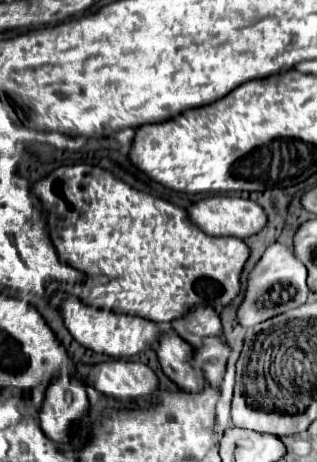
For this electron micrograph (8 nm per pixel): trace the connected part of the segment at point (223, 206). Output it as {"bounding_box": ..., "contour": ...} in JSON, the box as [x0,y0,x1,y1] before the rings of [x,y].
{"bounding_box":[186,196,266,239],"contour":[[[207,196],[192,203],[186,211],[190,221],[206,235],[246,239],[266,225],[266,213],[258,203],[236,196]]]}

